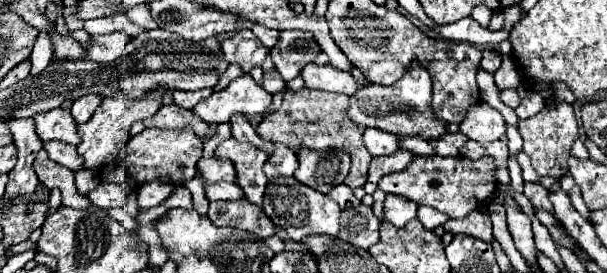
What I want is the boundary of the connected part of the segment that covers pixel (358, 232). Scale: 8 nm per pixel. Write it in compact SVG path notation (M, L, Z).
M359 204L359 206L343 210L339 220L341 228L337 236L353 246L367 250L379 240L379 224L381 222L373 214L373 210L365 204Z

